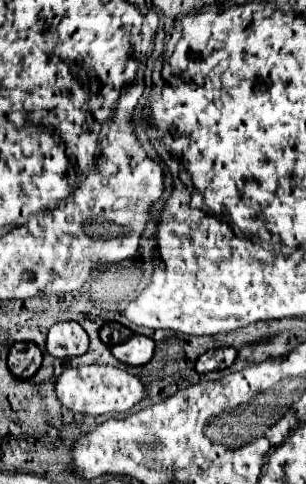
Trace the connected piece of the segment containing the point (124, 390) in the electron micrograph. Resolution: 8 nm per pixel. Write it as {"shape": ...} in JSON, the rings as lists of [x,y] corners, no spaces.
{"shape":[[[83,365],[79,369],[65,369],[57,379],[55,391],[59,401],[67,409],[79,411],[83,415],[93,415],[93,417],[105,415],[105,413],[129,411],[145,397],[145,385],[139,377],[111,365]]]}

